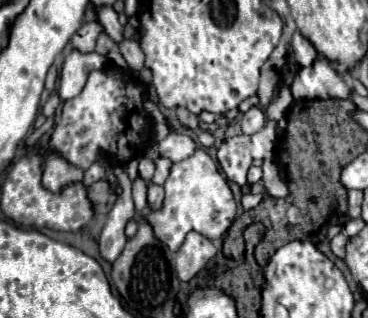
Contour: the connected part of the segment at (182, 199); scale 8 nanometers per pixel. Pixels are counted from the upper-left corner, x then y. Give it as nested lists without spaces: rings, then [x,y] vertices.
[[[196,149],[188,159],[174,163],[174,167],[180,167],[180,179],[166,181],[166,205],[162,205],[160,211],[148,211],[144,181],[140,177],[136,179],[132,193],[140,217],[148,221],[154,231],[154,237],[160,239],[172,251],[180,249],[184,237],[190,231],[196,231],[208,237],[210,241],[220,239],[236,217],[236,201],[224,173],[218,169],[216,161],[206,153],[206,149]]]

